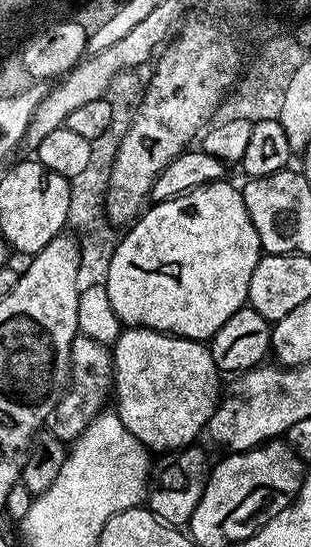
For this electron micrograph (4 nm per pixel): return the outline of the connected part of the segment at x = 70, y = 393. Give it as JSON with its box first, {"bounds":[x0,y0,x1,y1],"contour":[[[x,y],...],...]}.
{"bounds":[47,335,113,443],"contour":[[[78,335],[71,343],[67,386],[69,390],[56,398],[57,406],[47,413],[47,429],[66,443],[72,443],[83,432],[97,414],[106,408],[105,396],[110,396],[113,380],[113,359],[110,350],[95,339]]]}

